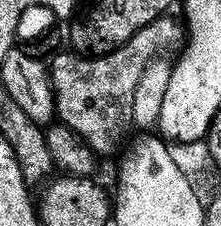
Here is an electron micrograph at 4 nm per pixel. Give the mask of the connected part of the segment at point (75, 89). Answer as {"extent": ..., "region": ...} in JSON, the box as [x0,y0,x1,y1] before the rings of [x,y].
{"extent":[49,18,184,156],"region":[[[171,18],[154,19],[149,25],[133,33],[129,41],[125,41],[120,47],[114,47],[105,55],[84,57],[74,50],[63,49],[50,56],[49,74],[51,88],[55,94],[58,122],[80,135],[96,156],[111,155],[124,146],[128,138],[127,130],[132,130],[133,127],[133,89],[137,89],[137,77],[143,72],[145,65],[167,53],[163,51],[184,46],[184,24],[178,18]]]}

